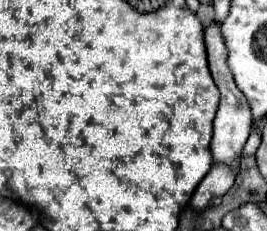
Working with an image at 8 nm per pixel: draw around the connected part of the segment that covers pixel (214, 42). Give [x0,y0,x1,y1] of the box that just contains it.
[205,23,251,175]

